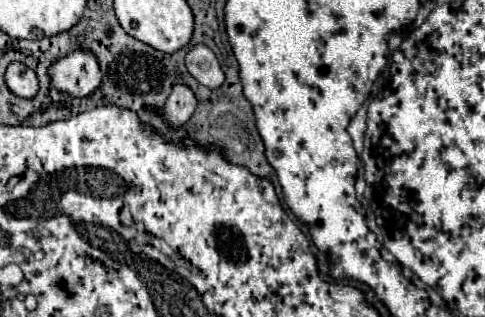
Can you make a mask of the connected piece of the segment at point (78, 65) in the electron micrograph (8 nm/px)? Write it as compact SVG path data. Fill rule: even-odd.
M76 48L72 52L68 52L64 58L58 58L56 62L50 64L48 68L48 76L50 76L50 84L72 98L86 98L92 96L96 90L102 88L102 70L100 70L100 62L96 58L96 54L88 48Z

